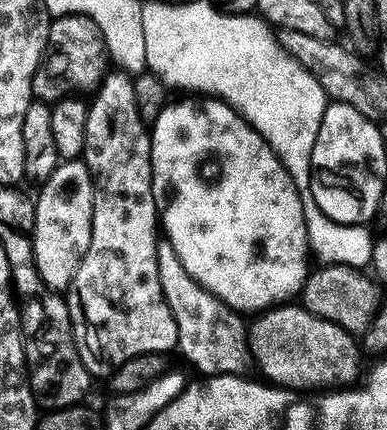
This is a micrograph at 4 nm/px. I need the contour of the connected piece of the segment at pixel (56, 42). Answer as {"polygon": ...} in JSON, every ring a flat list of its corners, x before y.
{"polygon":[[56,16,47,35,47,50,33,74,31,95,36,101,54,104,56,100,76,94,94,93,109,71,107,47,103,31,87,16]]}

